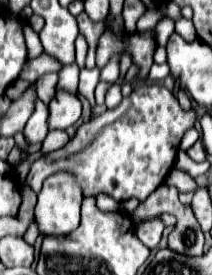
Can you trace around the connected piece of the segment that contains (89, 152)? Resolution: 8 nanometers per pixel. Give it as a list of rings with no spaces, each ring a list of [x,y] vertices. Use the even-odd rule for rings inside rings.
[[[144,84],[124,98],[118,108],[82,124],[64,148],[40,156],[32,164],[26,184],[38,192],[48,176],[68,172],[78,180],[84,196],[108,194],[116,202],[130,198],[144,202],[174,168],[180,140],[196,120],[196,110],[182,110],[174,92],[158,84]]]

